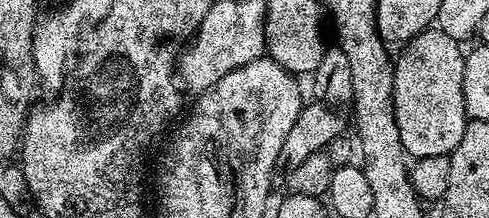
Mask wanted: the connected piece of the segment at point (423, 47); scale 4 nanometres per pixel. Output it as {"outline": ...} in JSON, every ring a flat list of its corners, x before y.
{"outline":[[431,28,420,32,401,47,402,55,394,62,394,119,396,128,400,128,400,140,407,155,417,160,428,156,449,156,460,136,464,136,467,124,464,108,464,64,466,54,455,38,443,30]]}

